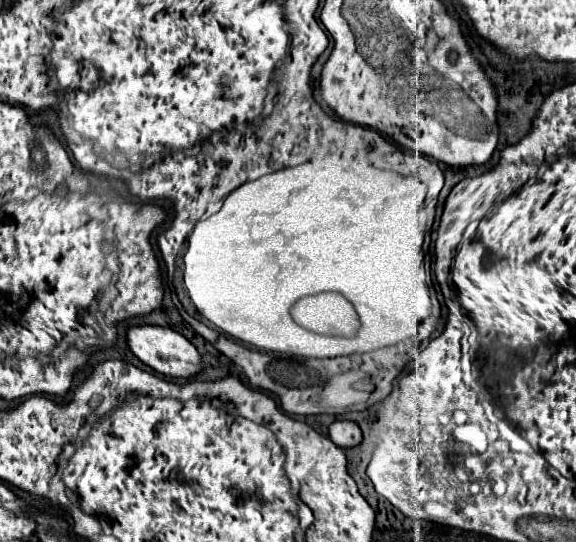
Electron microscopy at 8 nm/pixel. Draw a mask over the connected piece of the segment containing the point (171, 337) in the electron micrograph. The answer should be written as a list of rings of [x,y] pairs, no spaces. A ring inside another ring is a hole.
[[[141,325],[141,327],[131,327],[127,331],[127,343],[131,347],[131,351],[135,353],[135,357],[139,357],[145,365],[149,365],[151,369],[155,369],[161,375],[167,377],[195,377],[197,373],[203,371],[203,363],[201,363],[201,355],[195,349],[193,343],[189,343],[183,335],[171,331],[171,329],[163,329],[157,325]]]

